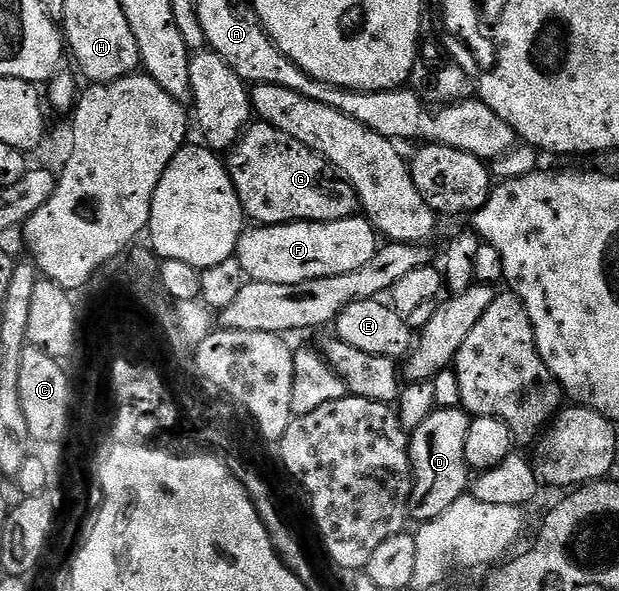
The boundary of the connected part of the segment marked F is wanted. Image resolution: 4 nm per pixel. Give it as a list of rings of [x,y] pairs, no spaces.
[[[354,215],[338,221],[254,224],[242,232],[235,258],[250,281],[294,285],[311,279],[327,279],[327,275],[347,275],[347,271],[359,271],[359,267],[367,267],[367,263],[371,263],[378,248],[379,234],[368,217]]]

